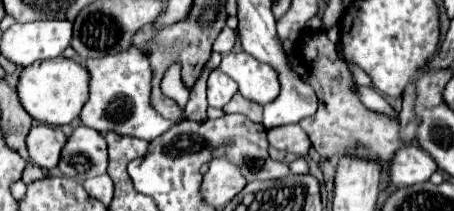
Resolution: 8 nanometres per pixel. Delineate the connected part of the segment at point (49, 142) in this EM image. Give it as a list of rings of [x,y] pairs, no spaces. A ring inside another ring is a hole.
[[[34,123],[26,139],[30,159],[44,169],[54,169],[58,165],[64,143],[64,131],[60,127],[52,127],[46,123]]]

